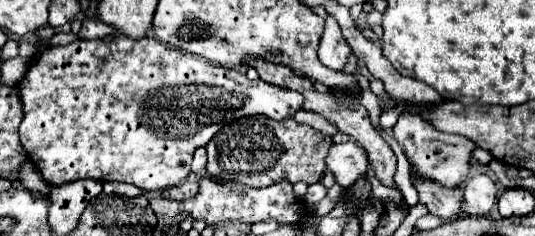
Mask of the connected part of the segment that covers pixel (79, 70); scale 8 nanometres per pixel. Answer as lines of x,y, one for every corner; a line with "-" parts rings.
117,35
113,41
103,39
77,39
69,45
49,45
31,61
25,75
17,81
17,91
23,101
23,123
21,123
21,143
31,157
33,165
39,169
43,179
49,185
63,185
77,179
95,179
95,181
119,181
141,187
145,191
161,191
175,185
181,185
191,173
193,153
199,147
205,147
207,141
229,121
245,115
267,115
275,121
291,119
297,111
303,109
307,97
307,111
315,111
329,119
337,129
353,137
367,153
369,165
381,185
395,189
395,169
397,159
391,147
383,137
373,129
367,109
359,103
359,97
343,91
329,91
339,103
355,109
339,109
327,93
313,89
313,83
307,77
291,73
287,65
271,63
261,57
249,59
245,65
255,67
263,79
247,79
245,71
227,69
215,65
193,53
183,53
171,45
163,45
153,37
143,37
139,41

